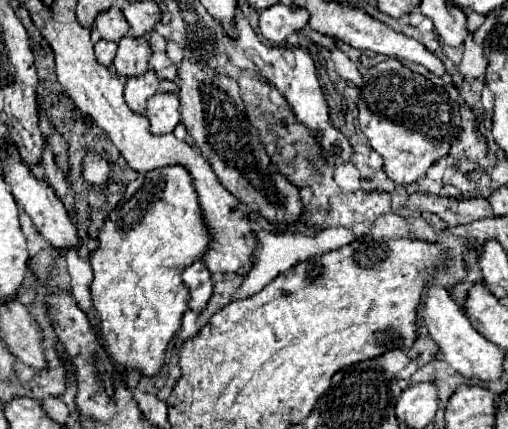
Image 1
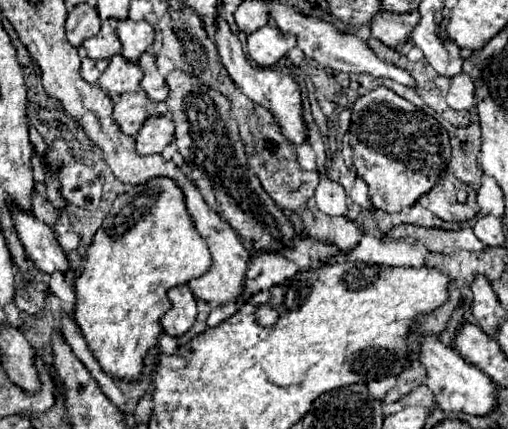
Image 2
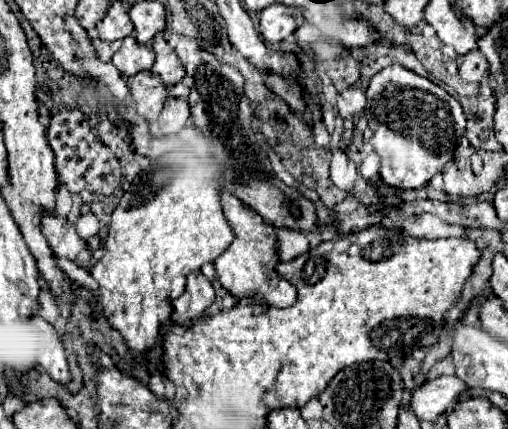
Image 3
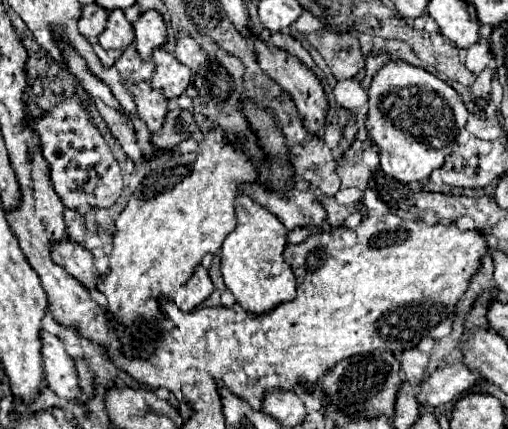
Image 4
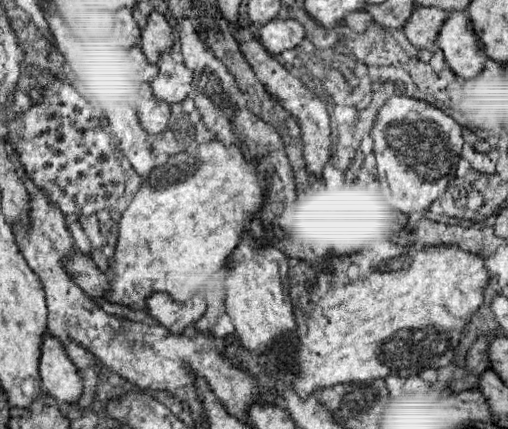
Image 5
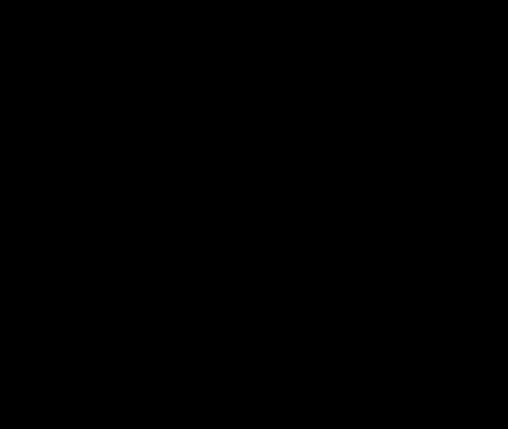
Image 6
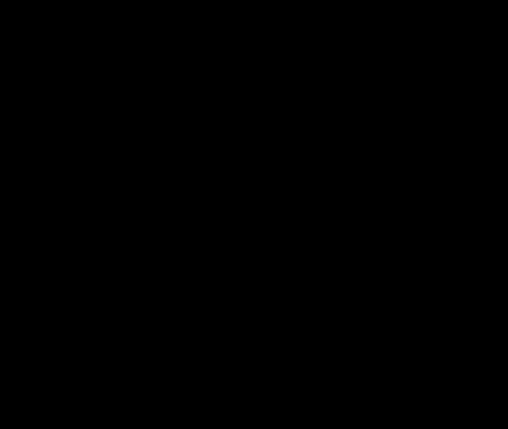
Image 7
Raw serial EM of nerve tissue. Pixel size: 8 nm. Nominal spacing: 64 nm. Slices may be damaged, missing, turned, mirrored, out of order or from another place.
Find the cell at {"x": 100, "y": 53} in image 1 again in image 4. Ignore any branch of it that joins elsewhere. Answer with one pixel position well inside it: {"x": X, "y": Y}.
{"x": 108, "y": 57}

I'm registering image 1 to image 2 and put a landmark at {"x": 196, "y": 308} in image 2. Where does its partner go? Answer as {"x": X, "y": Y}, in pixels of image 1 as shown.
{"x": 213, "y": 287}

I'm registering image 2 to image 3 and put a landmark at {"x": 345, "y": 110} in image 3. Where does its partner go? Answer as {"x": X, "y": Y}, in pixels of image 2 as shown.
{"x": 332, "y": 134}

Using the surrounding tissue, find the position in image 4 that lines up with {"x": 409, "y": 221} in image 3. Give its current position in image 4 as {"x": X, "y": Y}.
{"x": 409, "y": 212}

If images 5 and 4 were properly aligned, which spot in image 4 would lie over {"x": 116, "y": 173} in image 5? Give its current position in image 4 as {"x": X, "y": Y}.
{"x": 117, "y": 173}

